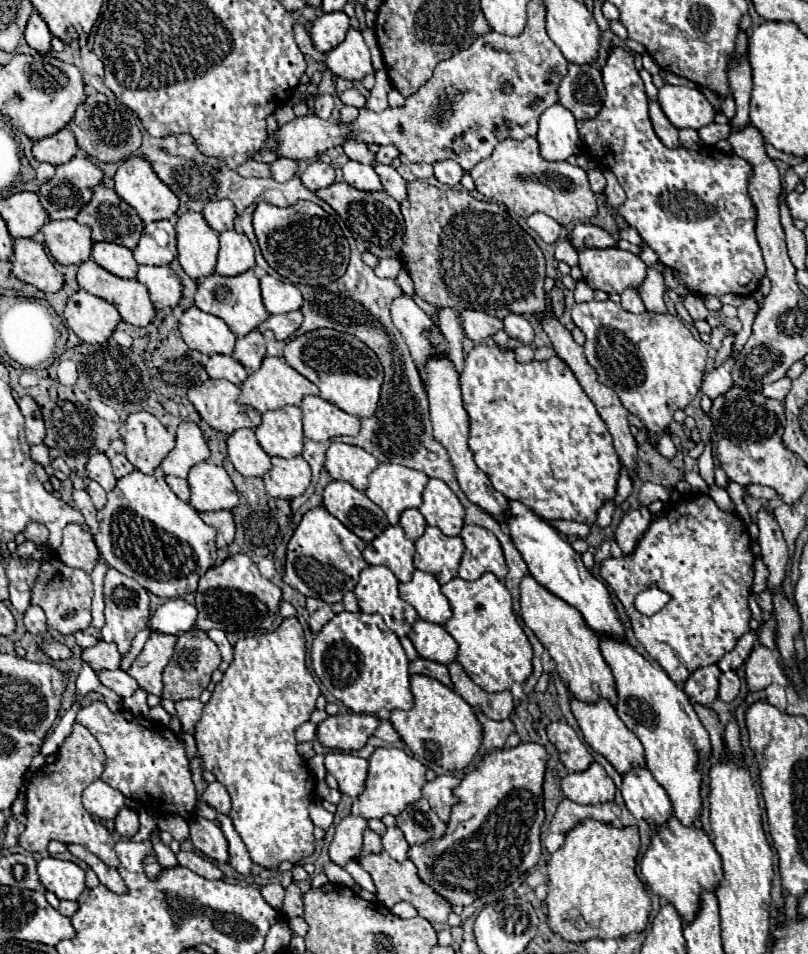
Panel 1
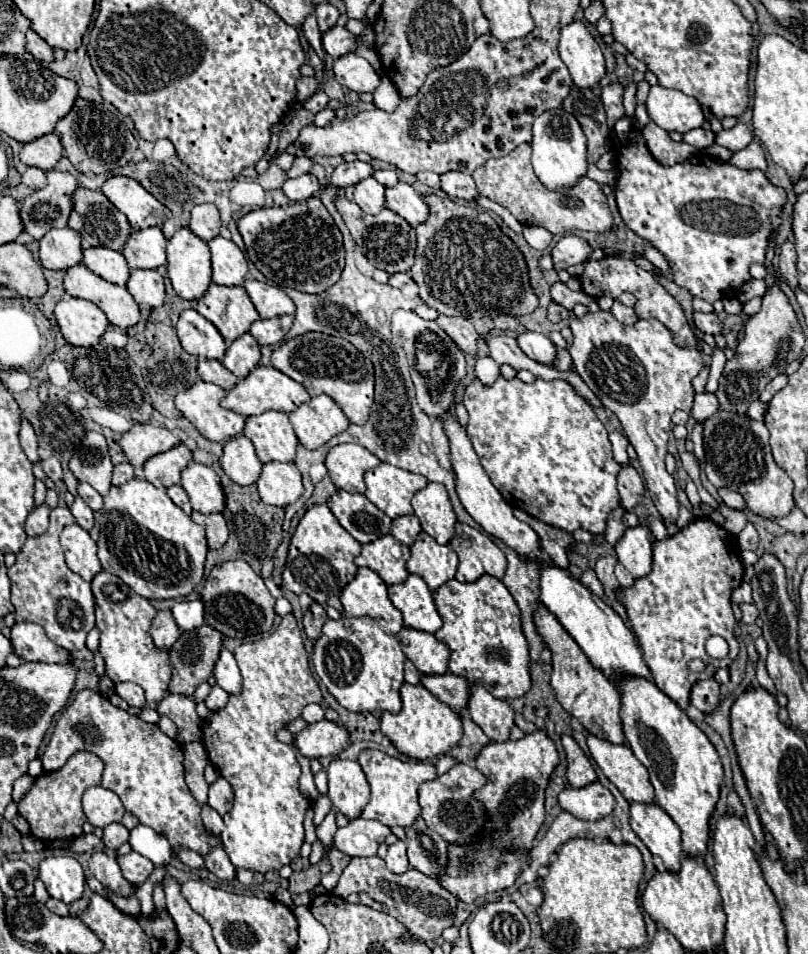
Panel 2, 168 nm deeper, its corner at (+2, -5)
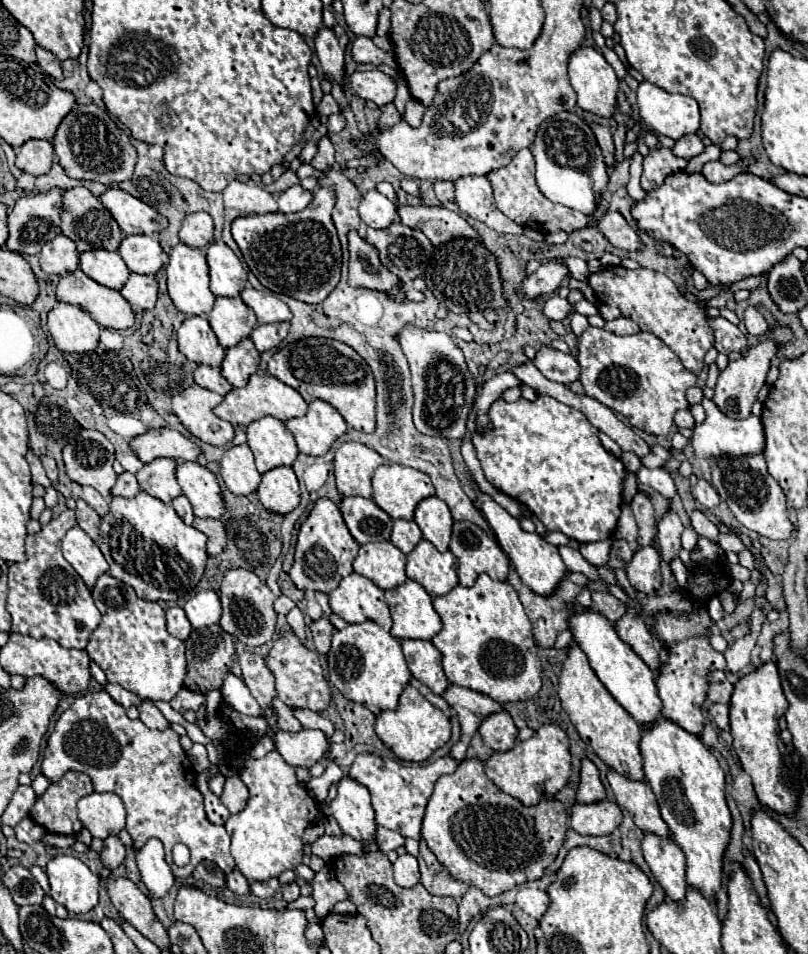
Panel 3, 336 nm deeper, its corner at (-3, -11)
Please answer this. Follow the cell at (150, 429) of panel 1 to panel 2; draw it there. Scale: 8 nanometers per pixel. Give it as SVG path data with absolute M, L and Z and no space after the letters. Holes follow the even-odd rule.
M136 423L120 439L120 447L122 447L124 455L128 457L130 465L138 471L144 467L144 463L150 457L164 453L178 443L180 441L172 431L168 431L166 427L160 427L160 425L152 425L152 423L146 423L146 425Z

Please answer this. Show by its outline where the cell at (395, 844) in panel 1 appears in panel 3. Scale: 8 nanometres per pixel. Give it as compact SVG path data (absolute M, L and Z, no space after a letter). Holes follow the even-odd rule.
M409 853L407 855L401 855L397 857L397 861L393 863L393 877L395 877L395 883L399 887L413 887L419 883L419 865L417 865L417 859L411 857Z

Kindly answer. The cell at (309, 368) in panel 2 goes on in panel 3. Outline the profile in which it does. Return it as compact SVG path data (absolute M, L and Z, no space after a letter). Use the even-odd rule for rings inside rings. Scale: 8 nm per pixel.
M307 337L281 347L267 363L267 371L301 393L311 403L321 399L333 405L349 427L371 433L375 429L375 381L369 365L349 345L335 339Z

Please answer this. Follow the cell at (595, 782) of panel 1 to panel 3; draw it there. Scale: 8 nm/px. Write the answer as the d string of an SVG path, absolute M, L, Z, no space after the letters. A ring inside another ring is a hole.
M599 801L593 805L575 805L571 813L571 829L579 835L609 835L623 821L617 803Z

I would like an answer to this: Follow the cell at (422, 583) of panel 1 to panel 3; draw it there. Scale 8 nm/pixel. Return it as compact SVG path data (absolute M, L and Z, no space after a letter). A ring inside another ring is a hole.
M407 579L399 587L387 589L385 591L385 603L387 603L387 607L391 611L391 619L393 619L391 635L397 639L433 639L443 627L437 611L433 609L429 593L417 581Z

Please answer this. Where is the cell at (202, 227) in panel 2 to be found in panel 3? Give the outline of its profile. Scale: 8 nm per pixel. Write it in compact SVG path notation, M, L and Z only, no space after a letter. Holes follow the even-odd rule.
M191 213L183 219L179 241L189 247L207 247L213 241L213 219L207 213Z

